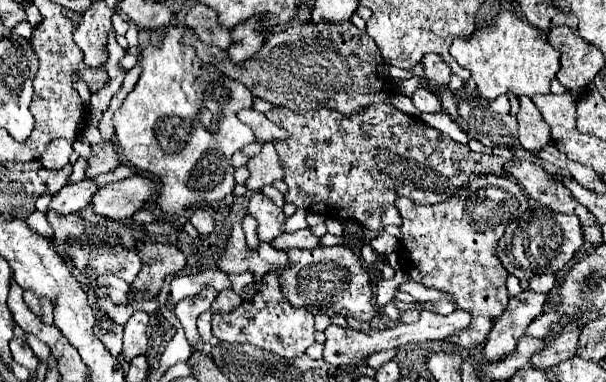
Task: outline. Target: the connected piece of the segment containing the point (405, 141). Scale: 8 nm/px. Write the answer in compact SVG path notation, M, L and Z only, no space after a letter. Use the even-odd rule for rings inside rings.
M373 104L365 108L361 116L351 118L345 118L329 108L317 108L313 112L293 112L281 106L273 108L265 116L289 132L289 140L275 144L285 168L285 184L289 186L285 202L293 202L297 208L305 208L309 212L317 212L335 220L357 220L363 228L369 230L401 226L401 216L395 206L395 200L399 196L407 196L415 204L439 204L443 200L449 200L459 188L463 188L473 174L503 176L507 172L505 158L493 154L475 154L467 144L457 144L451 138L443 136L439 130L427 126L423 120L407 116L387 104ZM307 156L313 156L317 162L311 170L307 170L303 164Z

